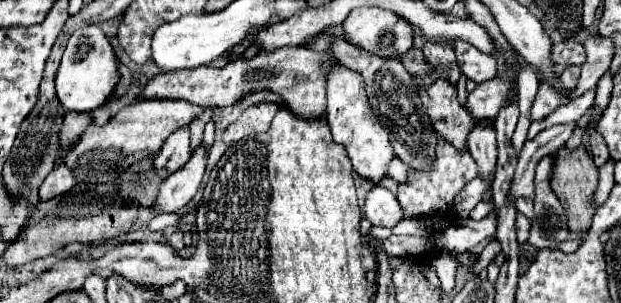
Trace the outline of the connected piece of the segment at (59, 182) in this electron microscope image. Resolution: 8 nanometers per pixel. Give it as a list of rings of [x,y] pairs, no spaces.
[[[63,164],[63,166],[57,166],[47,178],[45,182],[41,184],[39,188],[39,200],[51,200],[59,194],[65,194],[69,192],[73,186],[75,186],[75,178],[71,174],[71,170]]]

